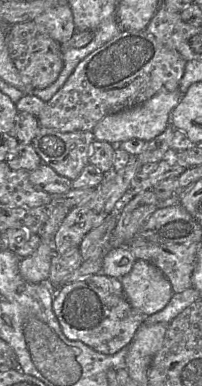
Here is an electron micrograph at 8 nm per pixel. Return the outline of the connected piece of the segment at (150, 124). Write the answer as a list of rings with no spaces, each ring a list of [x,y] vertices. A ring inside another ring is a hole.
[[[178,89],[174,91],[161,91],[140,105],[105,116],[92,130],[93,135],[96,140],[106,141],[112,145],[119,145],[133,138],[149,142],[171,124],[171,112],[178,105],[181,97],[182,94]]]

